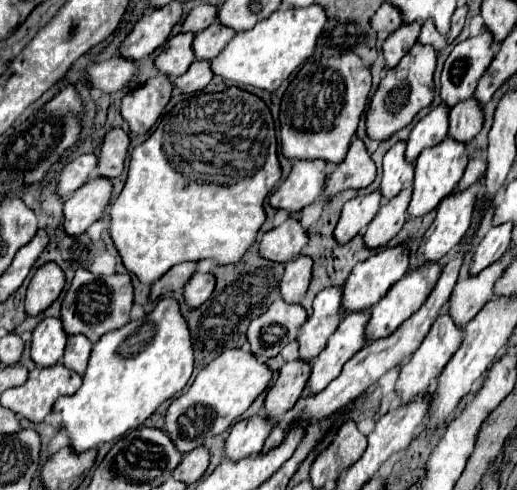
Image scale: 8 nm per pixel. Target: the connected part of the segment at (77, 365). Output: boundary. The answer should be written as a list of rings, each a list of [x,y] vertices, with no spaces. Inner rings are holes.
[[[69,336],[67,346],[65,346],[65,356],[63,356],[63,366],[77,374],[85,372],[85,364],[89,360],[91,346],[93,344],[89,344],[85,336]]]

